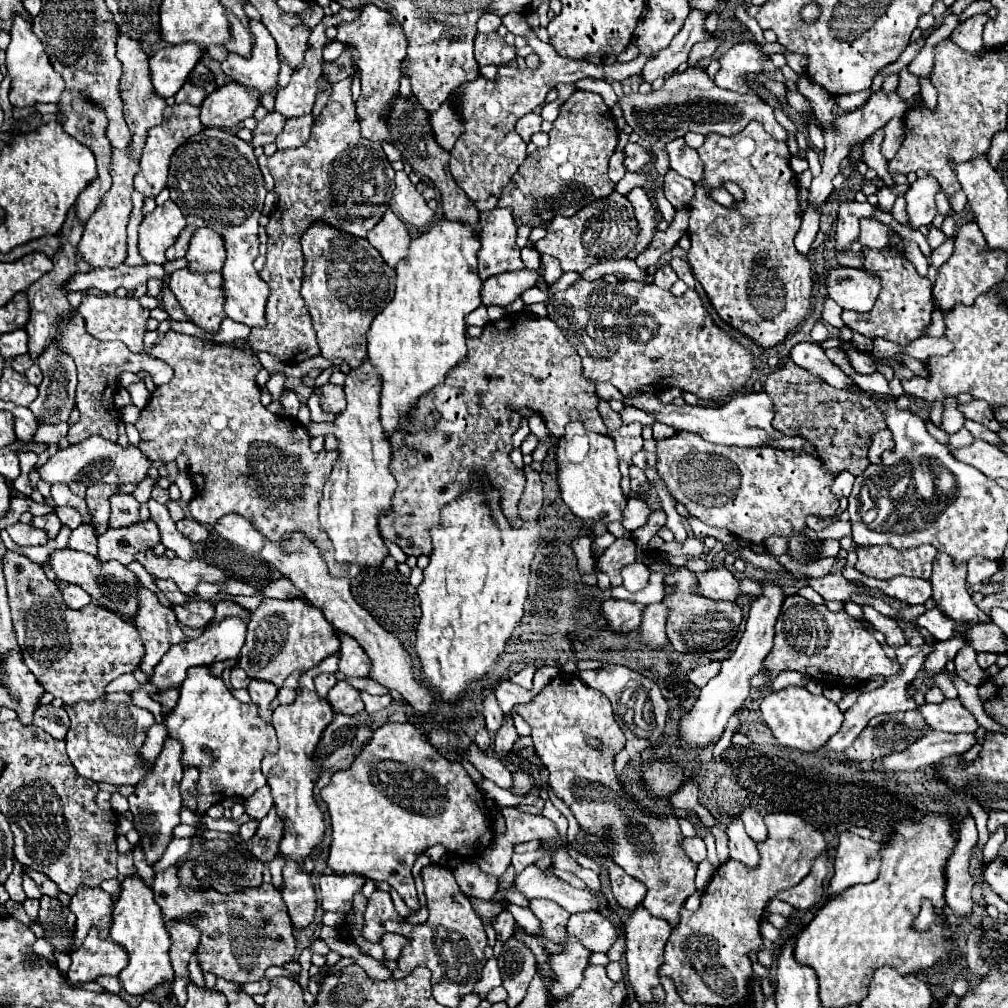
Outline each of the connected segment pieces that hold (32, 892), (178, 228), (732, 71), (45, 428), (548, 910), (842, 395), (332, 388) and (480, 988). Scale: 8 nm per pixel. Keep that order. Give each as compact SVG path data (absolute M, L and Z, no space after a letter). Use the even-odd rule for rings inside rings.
M22 873L22 889L24 889L26 897L32 897L32 899L40 899L42 897L40 889L36 887L36 883L26 873Z
M168 199L164 205L156 207L142 219L138 241L140 255L148 263L164 265L164 253L182 233L182 227L186 227L186 217L182 215L180 207L172 199Z
M754 41L736 43L730 51L726 51L720 57L720 71L716 73L714 81L728 91L738 93L752 93L752 89L746 83L746 77L750 73L772 69L772 63L764 63L764 53L760 51L760 45Z
M68 423L60 425L40 425L38 433L34 433L34 443L50 443L56 445L68 433Z
M548 899L530 901L530 909L540 919L542 935L552 943L562 943L562 939L566 937L566 923L570 919L570 913Z
M790 359L768 375L764 389L774 403L774 429L782 431L784 435L802 435L810 439L830 475L836 477L838 473L848 471L858 477L870 465L866 455L870 435L886 429L886 423L878 405L866 397L866 391L856 393L850 389L834 389L794 365Z
M326 383L320 389L320 407L324 413L338 413L346 407L344 399L344 389L340 385L330 385Z
M492 957L492 959L488 959L488 963L486 963L484 969L482 969L482 977L480 977L480 981L474 985L474 993L478 993L481 1000L484 1000L486 999L486 995L488 995L494 987L498 987L500 983L502 983L502 979L500 979L500 969L498 969L496 959Z

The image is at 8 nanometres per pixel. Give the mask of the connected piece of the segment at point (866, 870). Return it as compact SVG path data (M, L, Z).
M844 831L840 835L840 843L836 849L834 877L830 879L826 895L834 897L852 885L874 881L880 869L878 863L880 863L880 843Z

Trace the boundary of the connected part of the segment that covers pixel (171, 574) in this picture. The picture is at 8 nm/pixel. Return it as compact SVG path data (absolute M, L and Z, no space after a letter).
M146 549L146 553L138 553L136 561L156 579L174 579L174 583L186 595L192 595L202 579L210 583L226 579L224 571L208 565L204 559L192 559L192 561L184 561L180 557L168 559L166 555L158 557L154 555L152 549Z

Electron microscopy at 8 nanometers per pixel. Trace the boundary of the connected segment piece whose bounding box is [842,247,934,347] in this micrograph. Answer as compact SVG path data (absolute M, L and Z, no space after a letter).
M864 247L864 265L862 269L880 277L882 289L876 305L868 313L854 313L844 311L842 321L846 327L850 327L856 333L862 333L868 339L888 339L900 347L906 347L918 337L926 335L926 329L930 325L930 315L934 311L934 299L932 299L932 283L926 277L920 277L914 269L914 265L900 255L896 247L886 247L882 251Z

